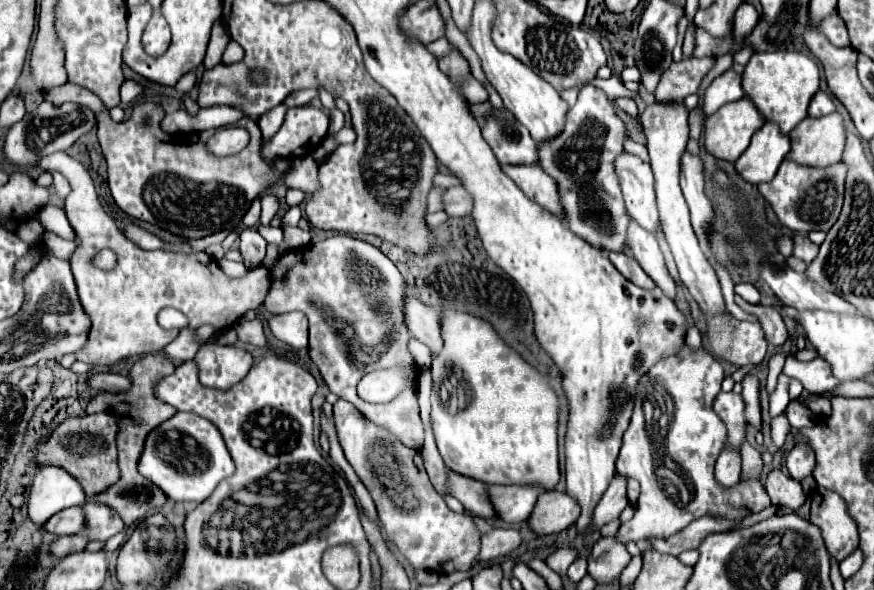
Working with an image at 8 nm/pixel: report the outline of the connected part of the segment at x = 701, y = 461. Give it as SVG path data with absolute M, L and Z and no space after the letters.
M684 342L680 352L664 356L646 374L638 380L632 418L616 460L616 470L636 478L642 490L634 518L620 526L616 540L626 544L628 540L670 538L706 514L744 520L768 508L770 498L760 478L738 480L732 488L720 486L714 478L714 460L726 442L726 426L712 408L724 378L722 364L708 350L692 350Z

